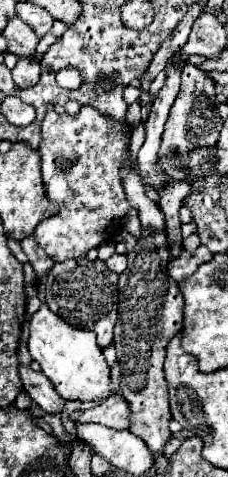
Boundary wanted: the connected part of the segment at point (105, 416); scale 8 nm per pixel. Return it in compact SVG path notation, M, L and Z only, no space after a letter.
M116 394L108 398L106 402L90 410L84 410L76 420L76 424L88 424L88 422L96 422L112 430L126 430L128 428L128 404Z

